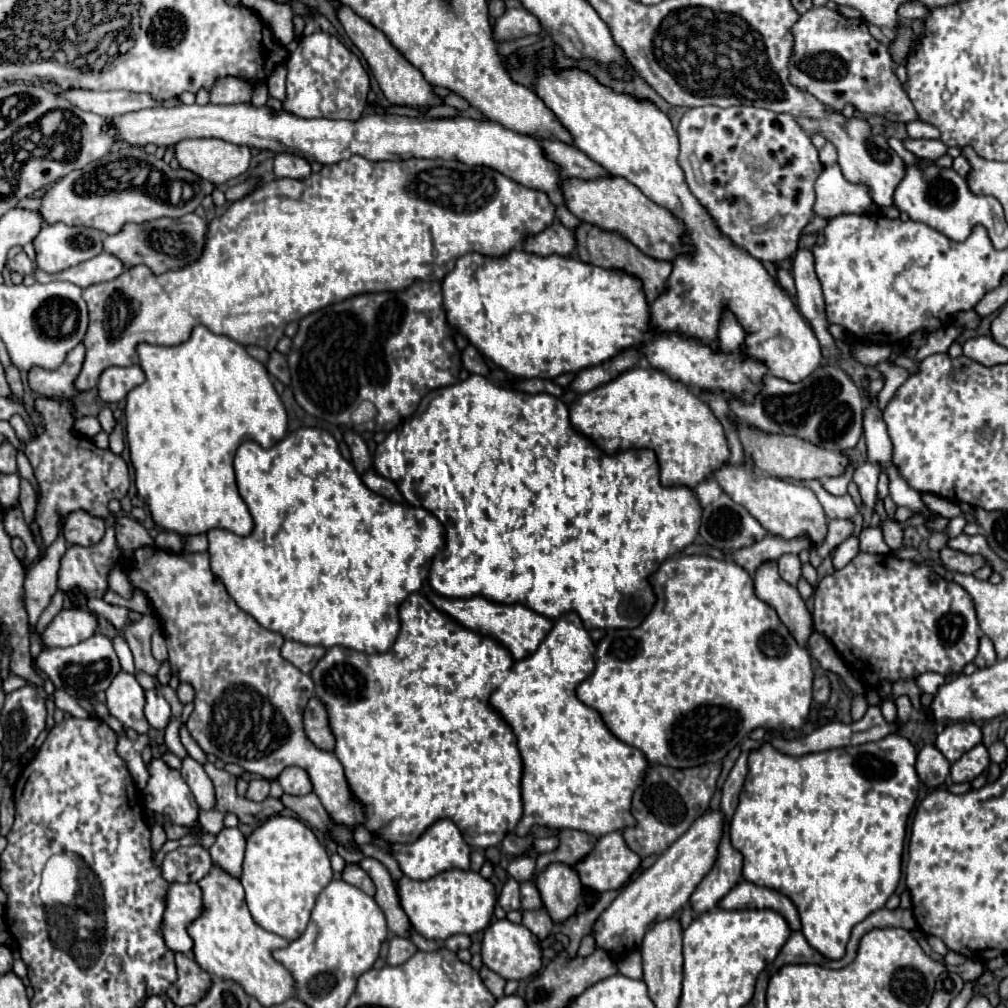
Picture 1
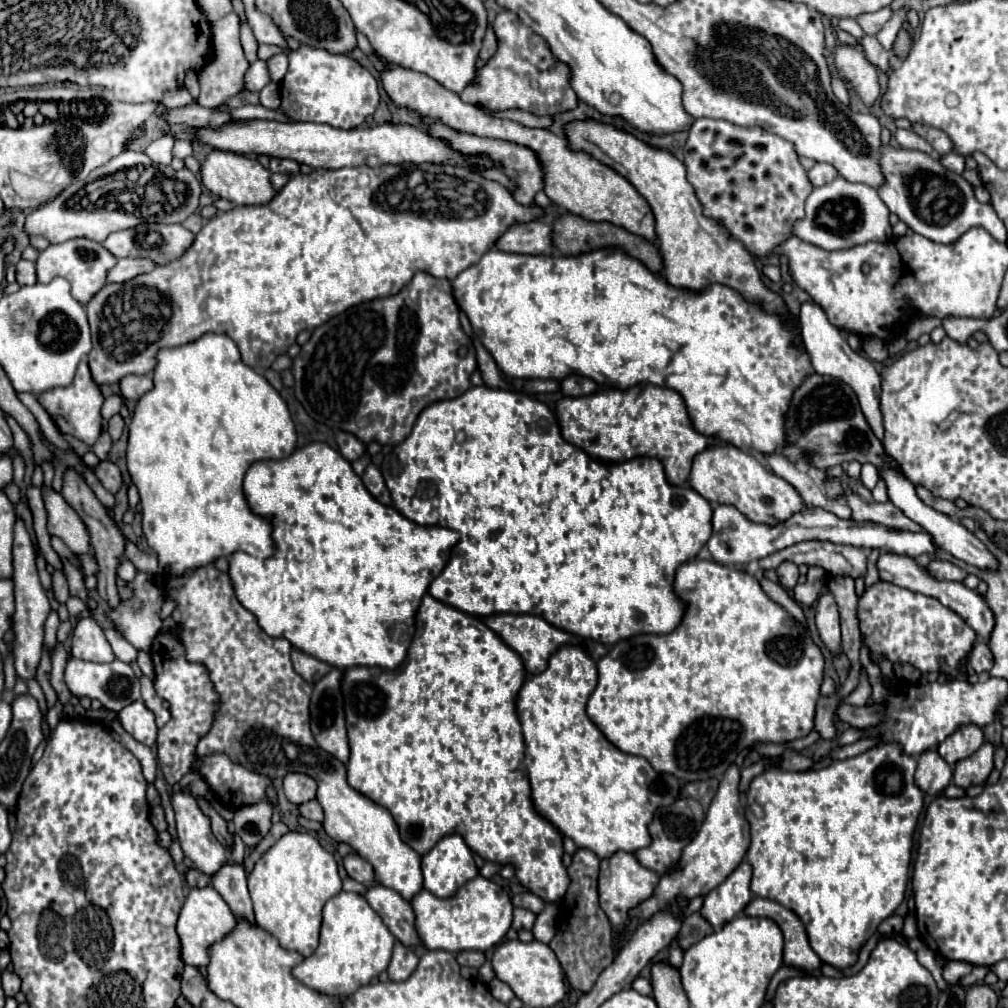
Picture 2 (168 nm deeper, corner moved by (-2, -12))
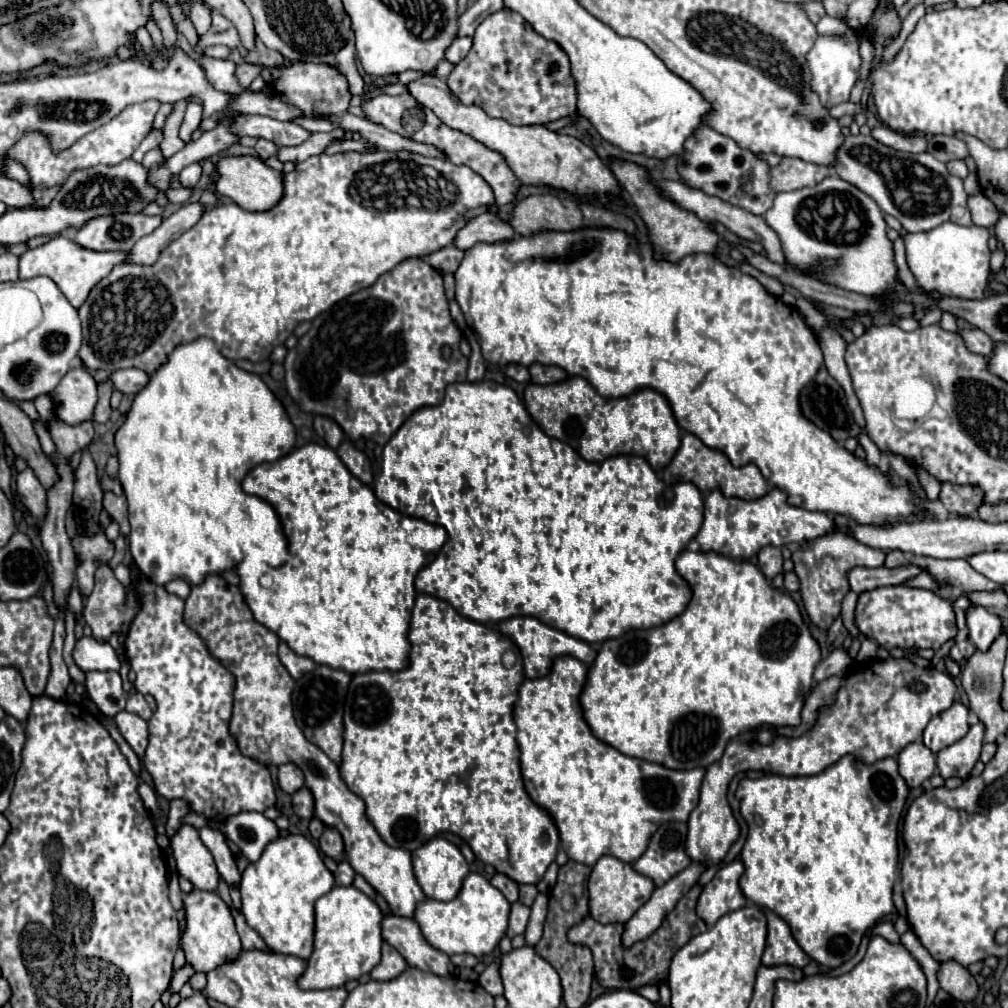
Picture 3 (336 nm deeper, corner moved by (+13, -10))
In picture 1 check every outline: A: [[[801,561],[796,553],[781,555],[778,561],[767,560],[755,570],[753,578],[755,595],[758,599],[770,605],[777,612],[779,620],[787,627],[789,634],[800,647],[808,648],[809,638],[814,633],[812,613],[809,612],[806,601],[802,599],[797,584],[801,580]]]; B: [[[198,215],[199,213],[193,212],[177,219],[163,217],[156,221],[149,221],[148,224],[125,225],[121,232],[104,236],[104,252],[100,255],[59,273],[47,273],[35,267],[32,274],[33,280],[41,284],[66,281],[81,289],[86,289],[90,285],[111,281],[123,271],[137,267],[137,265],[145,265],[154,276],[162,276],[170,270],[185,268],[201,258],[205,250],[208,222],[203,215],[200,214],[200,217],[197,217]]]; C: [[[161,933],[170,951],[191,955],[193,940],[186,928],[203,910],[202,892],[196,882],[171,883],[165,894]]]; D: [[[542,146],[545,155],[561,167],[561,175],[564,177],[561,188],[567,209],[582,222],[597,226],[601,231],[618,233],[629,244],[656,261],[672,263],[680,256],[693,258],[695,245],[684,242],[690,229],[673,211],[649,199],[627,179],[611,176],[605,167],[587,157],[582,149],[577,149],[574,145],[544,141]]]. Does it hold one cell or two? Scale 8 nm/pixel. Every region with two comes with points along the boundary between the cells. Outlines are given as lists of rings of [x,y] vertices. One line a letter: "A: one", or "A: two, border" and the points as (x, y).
A: two, border (776, 561), (778, 574), (786, 582), (795, 586)
B: two, border (104, 252), (112, 254), (126, 269)
C: one
D: two, border (612, 176), (600, 176), (590, 180), (573, 176), (564, 178)

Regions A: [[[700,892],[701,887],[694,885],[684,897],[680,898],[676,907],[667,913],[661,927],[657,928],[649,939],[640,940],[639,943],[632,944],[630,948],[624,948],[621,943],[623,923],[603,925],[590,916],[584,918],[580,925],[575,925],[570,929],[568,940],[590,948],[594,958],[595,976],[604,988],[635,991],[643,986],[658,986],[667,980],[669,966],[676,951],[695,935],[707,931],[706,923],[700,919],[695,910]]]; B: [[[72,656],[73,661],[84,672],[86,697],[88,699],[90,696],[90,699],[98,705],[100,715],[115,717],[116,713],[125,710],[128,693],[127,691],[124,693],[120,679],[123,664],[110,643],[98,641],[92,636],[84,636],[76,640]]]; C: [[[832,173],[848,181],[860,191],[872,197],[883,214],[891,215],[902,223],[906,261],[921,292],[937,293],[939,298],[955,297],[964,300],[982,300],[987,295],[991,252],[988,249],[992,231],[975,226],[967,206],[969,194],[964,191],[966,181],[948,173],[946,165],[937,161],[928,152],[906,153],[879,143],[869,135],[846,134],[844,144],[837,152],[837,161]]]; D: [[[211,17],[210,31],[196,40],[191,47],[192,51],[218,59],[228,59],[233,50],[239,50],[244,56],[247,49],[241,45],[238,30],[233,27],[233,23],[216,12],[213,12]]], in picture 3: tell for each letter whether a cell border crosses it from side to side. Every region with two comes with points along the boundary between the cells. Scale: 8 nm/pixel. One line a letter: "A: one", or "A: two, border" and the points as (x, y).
A: one
B: two, border (121, 671), (86, 670), (84, 672)
C: two, border (973, 224), (966, 226), (948, 220), (925, 232), (904, 233)
D: two, border (232, 50), (225, 44), (218, 44), (209, 46), (203, 53)

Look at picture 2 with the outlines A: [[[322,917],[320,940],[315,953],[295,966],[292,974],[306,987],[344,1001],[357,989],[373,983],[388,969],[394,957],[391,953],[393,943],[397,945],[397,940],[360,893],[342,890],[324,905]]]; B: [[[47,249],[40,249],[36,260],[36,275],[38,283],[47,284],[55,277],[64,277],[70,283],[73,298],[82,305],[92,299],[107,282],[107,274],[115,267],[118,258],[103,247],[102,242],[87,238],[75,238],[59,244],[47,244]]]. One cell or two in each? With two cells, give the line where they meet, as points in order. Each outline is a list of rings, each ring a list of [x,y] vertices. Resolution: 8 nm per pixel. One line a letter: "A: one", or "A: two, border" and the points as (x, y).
A: one
B: one

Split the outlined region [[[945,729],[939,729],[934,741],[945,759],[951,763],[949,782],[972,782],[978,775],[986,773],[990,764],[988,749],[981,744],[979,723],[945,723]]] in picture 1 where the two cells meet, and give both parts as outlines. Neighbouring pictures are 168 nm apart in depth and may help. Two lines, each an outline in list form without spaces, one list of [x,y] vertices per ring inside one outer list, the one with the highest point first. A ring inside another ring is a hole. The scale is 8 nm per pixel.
[[[952,722],[943,726],[947,727],[943,731],[939,729],[934,744],[951,764],[982,742],[982,729],[979,723]]]
[[[983,744],[975,745],[971,751],[951,764],[949,782],[957,784],[972,782],[978,775],[986,773],[990,764],[987,750]]]

